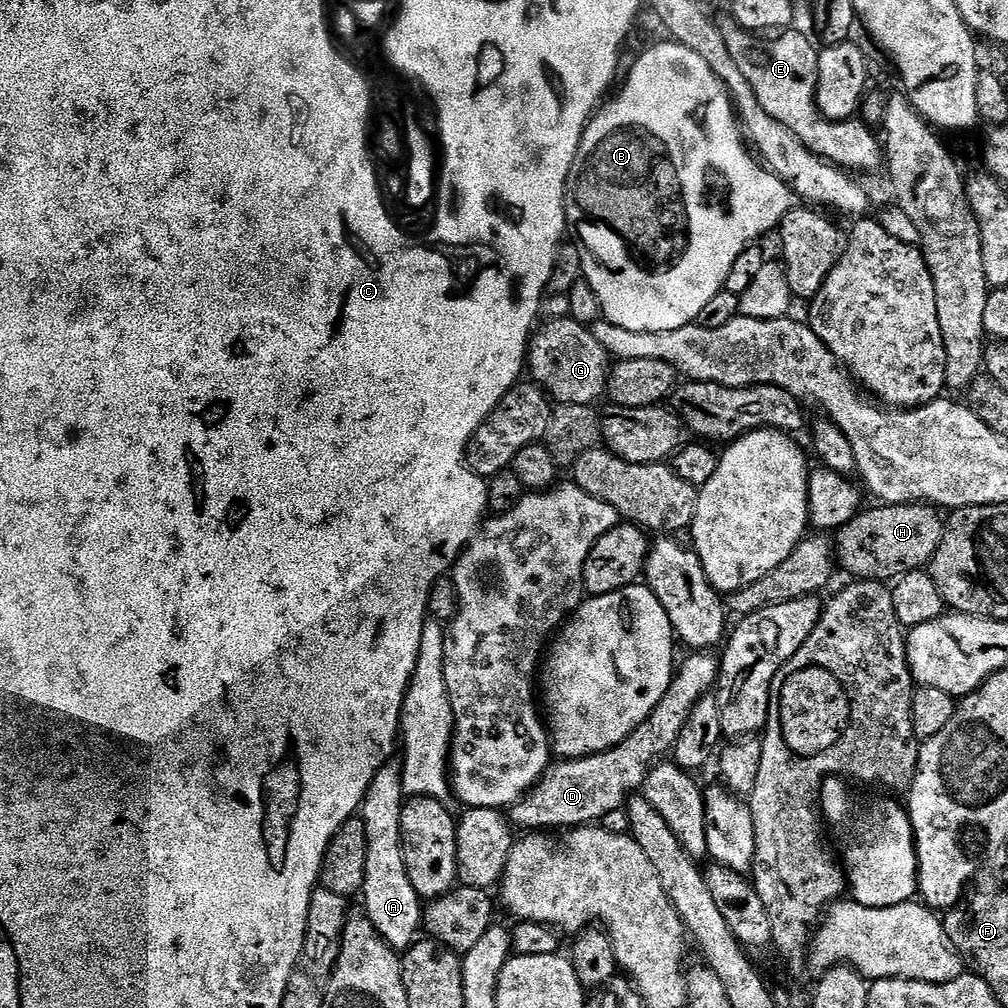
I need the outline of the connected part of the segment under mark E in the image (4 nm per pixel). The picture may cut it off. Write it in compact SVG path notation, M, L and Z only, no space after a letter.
M731 18L720 20L718 25L730 50L730 57L734 58L734 66L738 66L742 77L750 82L750 90L754 90L754 98L758 98L762 110L786 126L786 130L790 130L790 134L794 134L802 146L829 164L853 173L876 172L885 167L886 153L881 137L877 133L875 136L863 119L835 121L821 116L816 105L820 54L805 33L784 30L779 34L757 34L741 28Z

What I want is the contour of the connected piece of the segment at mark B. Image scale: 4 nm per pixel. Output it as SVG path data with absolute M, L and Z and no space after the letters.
M667 43L656 44L653 48L646 49L644 54L637 58L624 89L616 97L613 95L588 121L578 146L578 154L568 175L568 186L564 197L564 212L568 215L571 231L576 231L576 236L584 247L579 267L582 269L583 279L592 288L600 303L603 319L614 326L623 326L626 330L639 332L678 330L687 324L697 323L702 309L710 303L710 298L724 291L730 266L734 266L738 254L742 254L744 248L756 242L752 240L758 239L767 228L775 229L783 216L800 204L800 199L792 188L754 159L742 135L742 125L734 111L732 98L728 95L723 81L706 64L705 59L682 44Z

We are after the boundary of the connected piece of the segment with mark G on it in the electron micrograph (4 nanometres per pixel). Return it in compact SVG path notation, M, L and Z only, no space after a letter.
M569 316L558 318L554 322L537 329L529 339L528 355L526 357L528 372L532 374L531 379L540 385L549 397L557 405L562 404L591 404L597 403L596 399L607 387L607 377L610 371L610 357L600 342L591 334L591 329L580 324Z

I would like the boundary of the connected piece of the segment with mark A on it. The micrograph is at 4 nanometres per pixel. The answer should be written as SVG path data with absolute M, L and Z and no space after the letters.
M396 762L383 764L364 796L362 819L366 826L368 850L362 901L364 900L363 911L368 921L375 926L384 941L391 948L407 950L421 935L425 909L420 895L414 890L414 886L410 886L410 878L406 874L402 850L402 810L406 797L400 769L401 765Z

